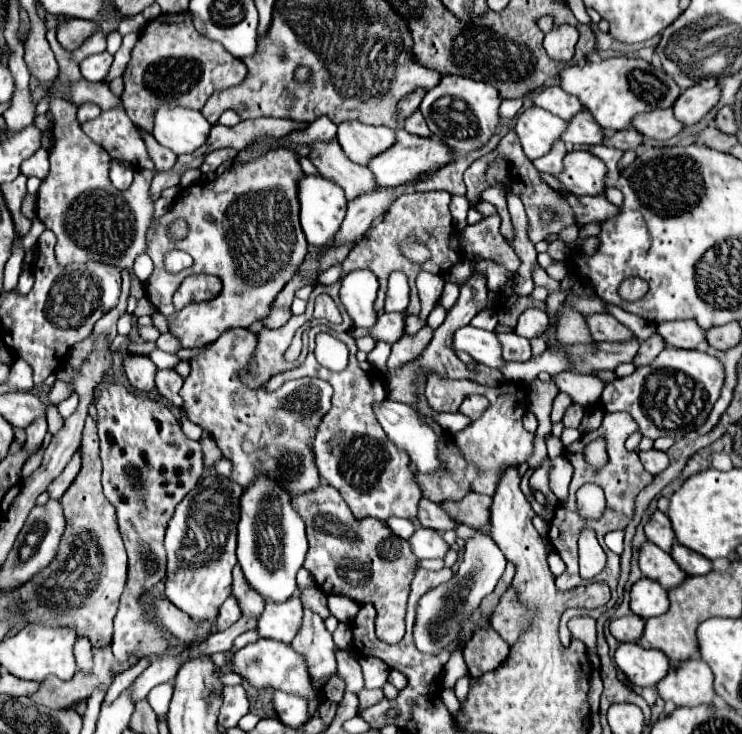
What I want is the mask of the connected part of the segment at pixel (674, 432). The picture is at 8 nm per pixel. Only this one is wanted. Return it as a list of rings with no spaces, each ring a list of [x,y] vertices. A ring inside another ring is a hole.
[[[667,346],[667,350],[663,350],[651,366],[637,368],[631,376],[617,378],[611,384],[607,384],[603,390],[601,406],[605,412],[627,412],[627,414],[631,414],[631,418],[637,422],[641,434],[647,438],[657,440],[661,436],[669,436],[669,438],[677,440],[677,438],[683,438],[685,434],[689,434],[691,430],[697,430],[707,420],[713,404],[719,398],[723,382],[725,382],[725,370],[717,358],[713,358],[705,352],[699,352],[699,350],[679,350],[679,348]]]

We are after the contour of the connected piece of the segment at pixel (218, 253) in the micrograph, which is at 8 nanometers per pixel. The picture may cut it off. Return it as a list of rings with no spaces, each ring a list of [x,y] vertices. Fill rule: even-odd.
[[[271,150],[249,164],[235,164],[209,184],[197,182],[183,188],[171,210],[157,220],[157,230],[147,244],[155,272],[145,282],[145,294],[157,312],[169,316],[171,332],[183,338],[183,348],[203,346],[219,338],[225,330],[251,326],[267,314],[275,294],[293,278],[295,266],[307,254],[297,198],[297,186],[303,176],[295,150]],[[207,216],[215,222],[207,222]],[[175,218],[185,218],[189,224],[189,236],[185,240],[175,242],[165,234]],[[169,250],[189,252],[195,264],[177,274],[167,272],[163,260]],[[191,274],[215,274],[223,282],[223,290],[213,300],[189,304],[181,312],[175,312],[173,294]]]

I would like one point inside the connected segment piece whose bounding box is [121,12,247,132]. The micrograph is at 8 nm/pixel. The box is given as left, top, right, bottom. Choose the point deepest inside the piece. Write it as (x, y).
(172, 63)

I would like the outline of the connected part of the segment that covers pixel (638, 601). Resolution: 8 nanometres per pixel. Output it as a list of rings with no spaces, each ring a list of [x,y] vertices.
[[[641,578],[631,588],[631,610],[643,620],[665,614],[669,610],[667,590],[659,586],[659,582]]]

